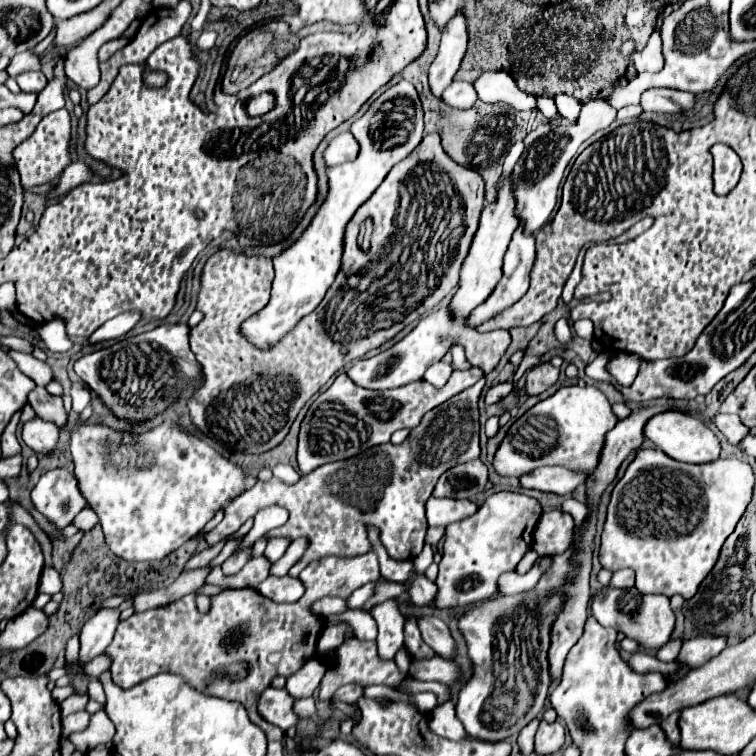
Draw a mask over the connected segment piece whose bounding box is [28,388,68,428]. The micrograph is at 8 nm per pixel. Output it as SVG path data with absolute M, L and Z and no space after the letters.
M36 388L34 392L28 394L28 402L32 404L34 412L42 416L44 420L52 420L58 424L58 428L68 424L68 414L64 410L62 398L50 394L46 388Z

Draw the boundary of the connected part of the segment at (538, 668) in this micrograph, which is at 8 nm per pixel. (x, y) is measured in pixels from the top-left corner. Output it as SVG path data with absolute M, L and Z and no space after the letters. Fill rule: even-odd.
M572 548L564 554L554 556L552 568L542 576L538 586L526 594L518 596L502 596L494 600L486 600L482 606L468 610L458 626L464 632L468 642L468 654L474 662L472 678L462 686L456 702L456 716L464 724L468 736L476 740L504 740L516 736L528 722L532 722L544 706L550 674L546 652L550 646L550 626L556 620L562 608L562 582L572 572L572 564L568 564ZM516 644L524 644L526 650L540 652L538 662L530 662L530 676L536 674L536 686L530 686L526 678L516 670ZM532 644L532 648L528 648Z

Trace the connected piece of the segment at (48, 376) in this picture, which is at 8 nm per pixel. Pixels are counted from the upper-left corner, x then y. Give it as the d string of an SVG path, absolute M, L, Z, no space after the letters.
M8 350L8 356L12 360L16 360L16 364L22 368L22 372L32 376L32 380L36 380L38 386L46 386L52 380L52 370L50 370L50 366L46 362L34 358L30 354L16 352L16 350Z

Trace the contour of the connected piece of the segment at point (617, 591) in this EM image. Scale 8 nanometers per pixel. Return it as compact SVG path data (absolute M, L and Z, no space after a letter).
M602 588L592 596L592 614L602 626L612 626L624 632L628 638L640 642L646 648L660 648L670 640L674 630L674 612L670 608L670 598L664 594L642 594L636 588Z

